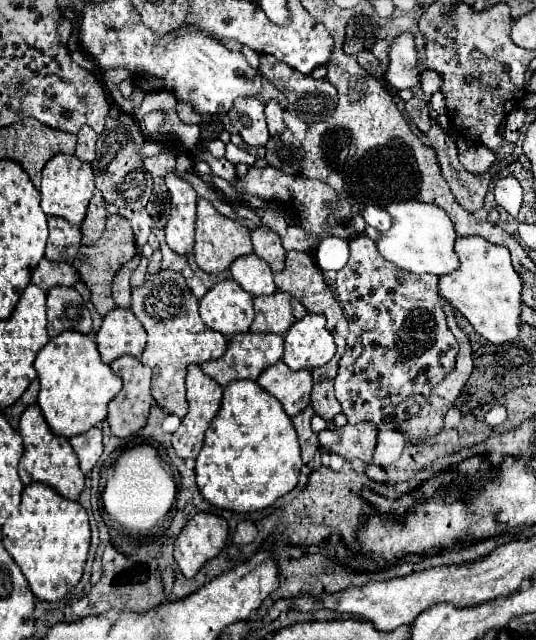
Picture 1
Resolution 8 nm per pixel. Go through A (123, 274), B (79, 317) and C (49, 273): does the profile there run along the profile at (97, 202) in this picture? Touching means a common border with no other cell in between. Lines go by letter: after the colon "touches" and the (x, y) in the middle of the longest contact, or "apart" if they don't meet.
A: apart
B: apart
C: apart

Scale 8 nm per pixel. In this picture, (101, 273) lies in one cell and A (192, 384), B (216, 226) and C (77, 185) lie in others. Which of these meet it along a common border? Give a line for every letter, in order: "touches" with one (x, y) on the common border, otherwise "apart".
A: apart
B: apart
C: apart

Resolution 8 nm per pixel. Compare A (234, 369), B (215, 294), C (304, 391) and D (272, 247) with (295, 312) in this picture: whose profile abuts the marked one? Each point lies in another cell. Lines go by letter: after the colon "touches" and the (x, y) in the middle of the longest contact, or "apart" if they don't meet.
A: touches (266, 333)
B: touches (254, 313)
C: apart
D: apart

